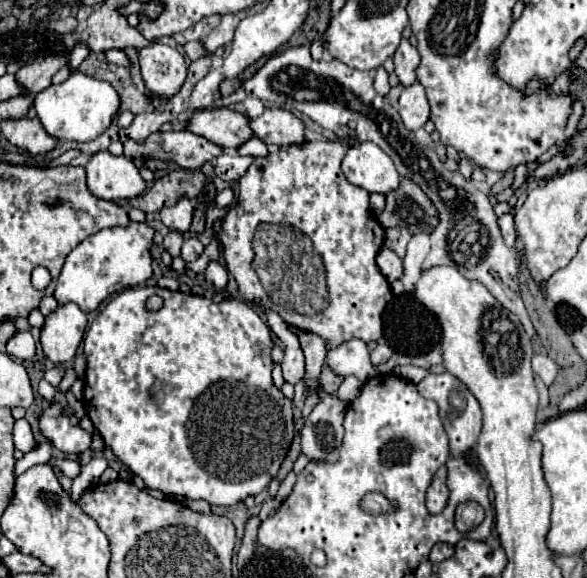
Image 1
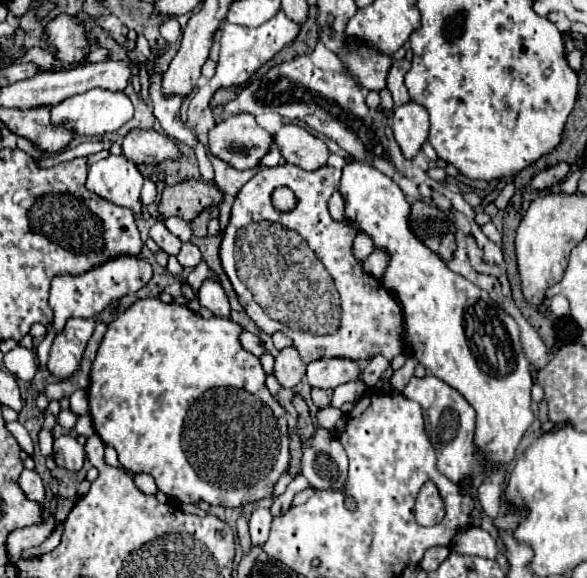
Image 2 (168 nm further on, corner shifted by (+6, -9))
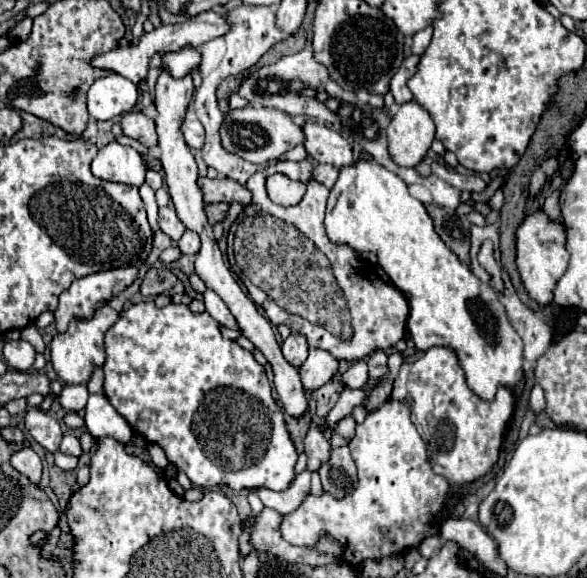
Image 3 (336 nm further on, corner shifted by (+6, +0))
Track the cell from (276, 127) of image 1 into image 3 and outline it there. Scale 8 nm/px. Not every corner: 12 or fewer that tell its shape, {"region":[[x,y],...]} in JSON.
{"region":[[306,122],[310,158],[336,168],[356,164],[336,130]]}

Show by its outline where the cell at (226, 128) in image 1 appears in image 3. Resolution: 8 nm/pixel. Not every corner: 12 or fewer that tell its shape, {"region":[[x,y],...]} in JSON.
{"region":[[276,108],[232,110],[220,136],[254,164],[304,144],[302,126]]}

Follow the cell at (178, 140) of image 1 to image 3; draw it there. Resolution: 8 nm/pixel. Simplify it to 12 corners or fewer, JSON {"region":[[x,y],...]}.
{"region":[[142,112],[122,114],[126,136],[148,148],[158,144],[156,124]]}

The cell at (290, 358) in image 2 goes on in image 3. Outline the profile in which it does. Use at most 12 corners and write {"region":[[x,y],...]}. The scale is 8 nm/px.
{"region":[[290,334],[282,342],[284,358],[300,368],[308,356],[302,334]]}

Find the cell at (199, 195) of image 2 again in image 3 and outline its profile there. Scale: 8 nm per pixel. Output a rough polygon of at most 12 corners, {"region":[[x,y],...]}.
{"region":[[198,178],[204,202],[240,202],[252,194],[230,178]]}

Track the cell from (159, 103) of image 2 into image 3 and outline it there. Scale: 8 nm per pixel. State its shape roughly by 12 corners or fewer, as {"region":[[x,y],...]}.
{"region":[[196,116],[184,118],[182,132],[190,148],[204,146],[204,126]]}

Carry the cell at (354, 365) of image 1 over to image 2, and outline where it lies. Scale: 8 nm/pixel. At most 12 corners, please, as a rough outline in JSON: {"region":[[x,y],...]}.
{"region":[[318,359],[308,365],[310,387],[336,389],[360,381],[356,361]]}

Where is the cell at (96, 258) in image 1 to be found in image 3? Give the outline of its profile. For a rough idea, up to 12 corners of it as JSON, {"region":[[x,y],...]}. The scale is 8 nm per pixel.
{"region":[[126,266],[74,280],[54,312],[58,332],[128,288]]}

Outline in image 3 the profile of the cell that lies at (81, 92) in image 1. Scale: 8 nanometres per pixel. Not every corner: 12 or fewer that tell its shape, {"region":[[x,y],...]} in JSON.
{"region":[[110,74],[88,92],[94,120],[112,120],[138,102],[138,84]]}

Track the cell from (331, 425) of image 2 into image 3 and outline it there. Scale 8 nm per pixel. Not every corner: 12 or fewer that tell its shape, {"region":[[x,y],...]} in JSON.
{"region":[[344,418],[332,436],[332,446],[346,446],[354,438],[354,420]]}

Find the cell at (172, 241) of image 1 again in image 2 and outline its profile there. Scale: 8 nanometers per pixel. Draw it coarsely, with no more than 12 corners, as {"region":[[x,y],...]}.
{"region":[[158,219],[150,237],[168,255],[178,255],[182,241]]}

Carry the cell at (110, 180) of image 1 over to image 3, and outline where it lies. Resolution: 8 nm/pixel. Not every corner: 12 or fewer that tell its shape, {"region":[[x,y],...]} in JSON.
{"region":[[110,142],[92,160],[100,180],[140,186],[146,164],[134,148]]}

